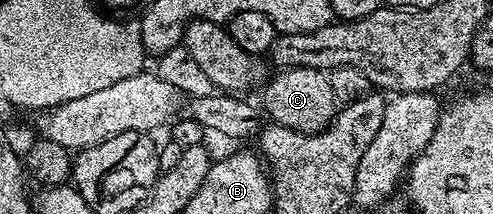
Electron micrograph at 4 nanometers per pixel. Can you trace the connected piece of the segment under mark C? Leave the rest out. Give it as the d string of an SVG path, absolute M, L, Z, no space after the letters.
M286 67L277 70L263 84L262 90L264 90L262 107L267 118L269 115L269 120L272 123L282 125L286 129L315 135L326 130L336 117L338 104L334 97L334 89L330 89L327 71L304 67Z

